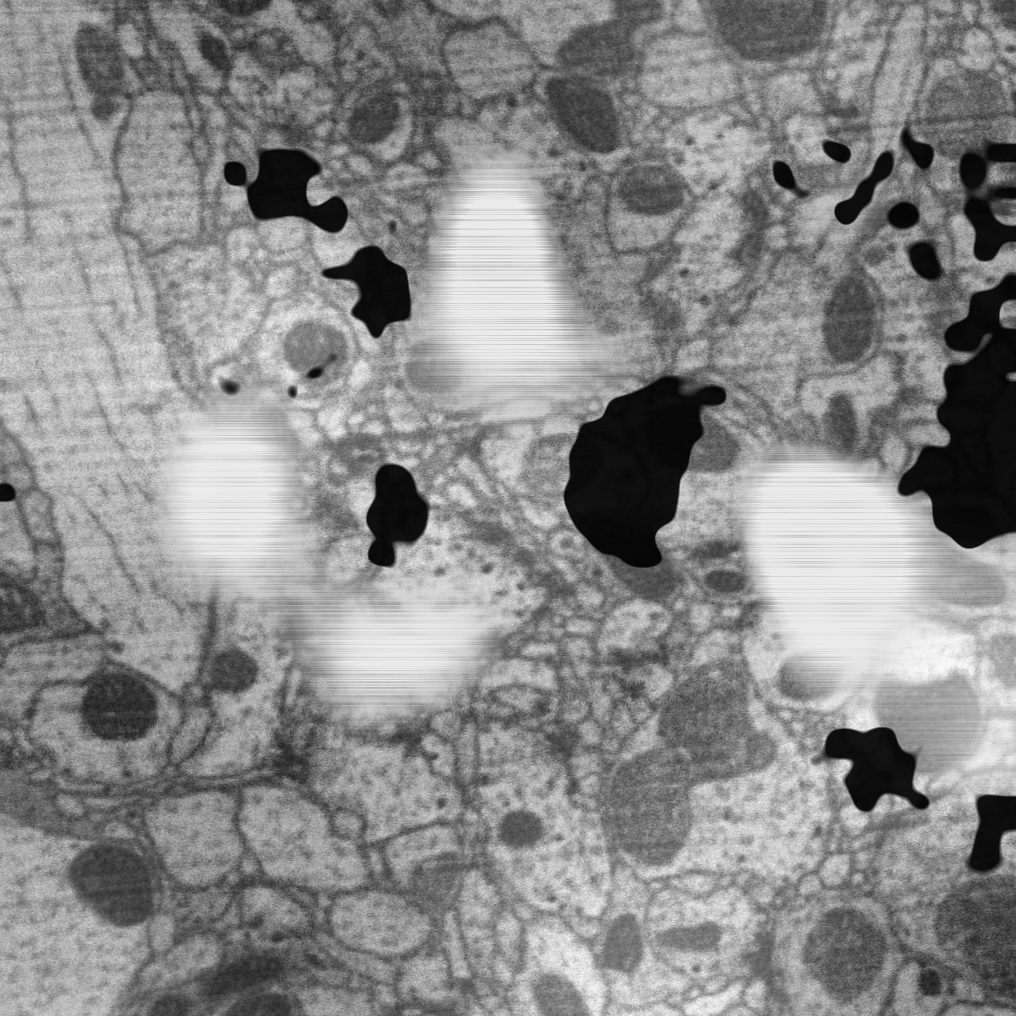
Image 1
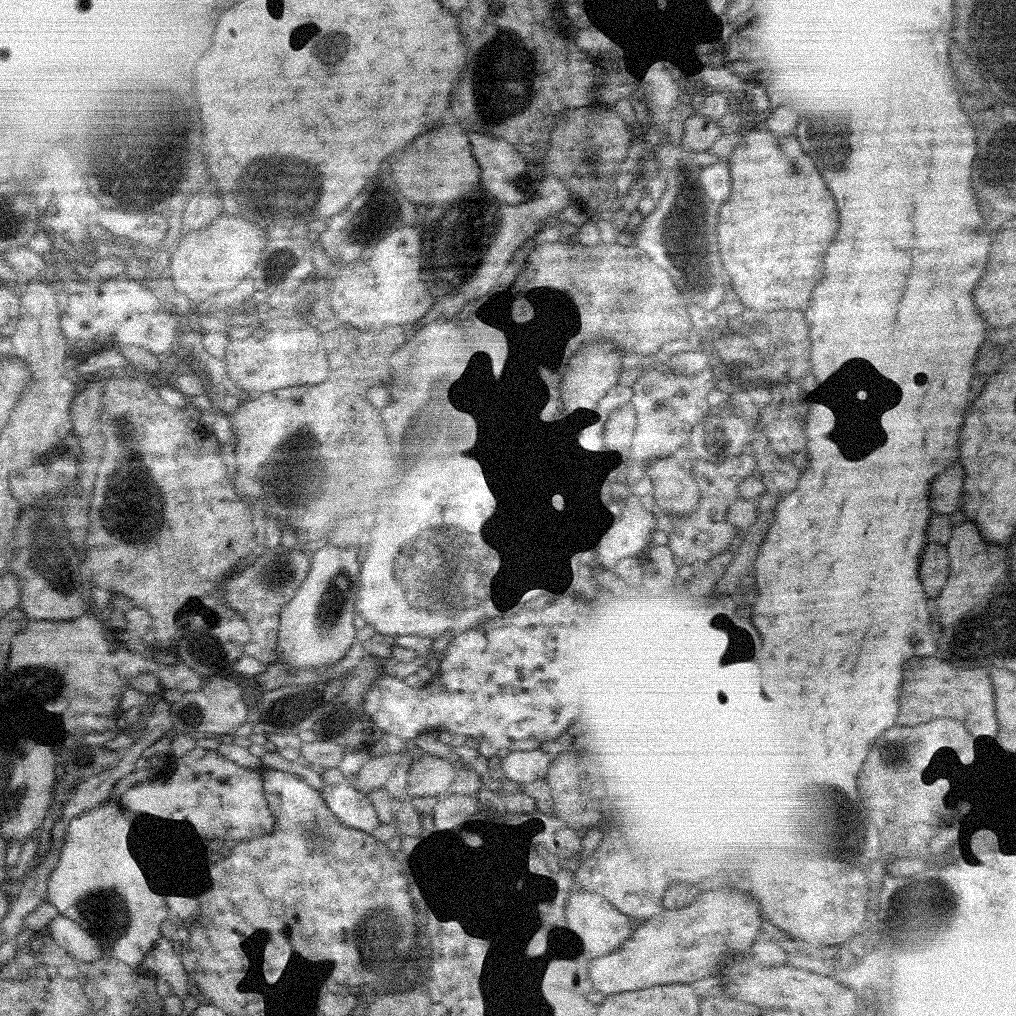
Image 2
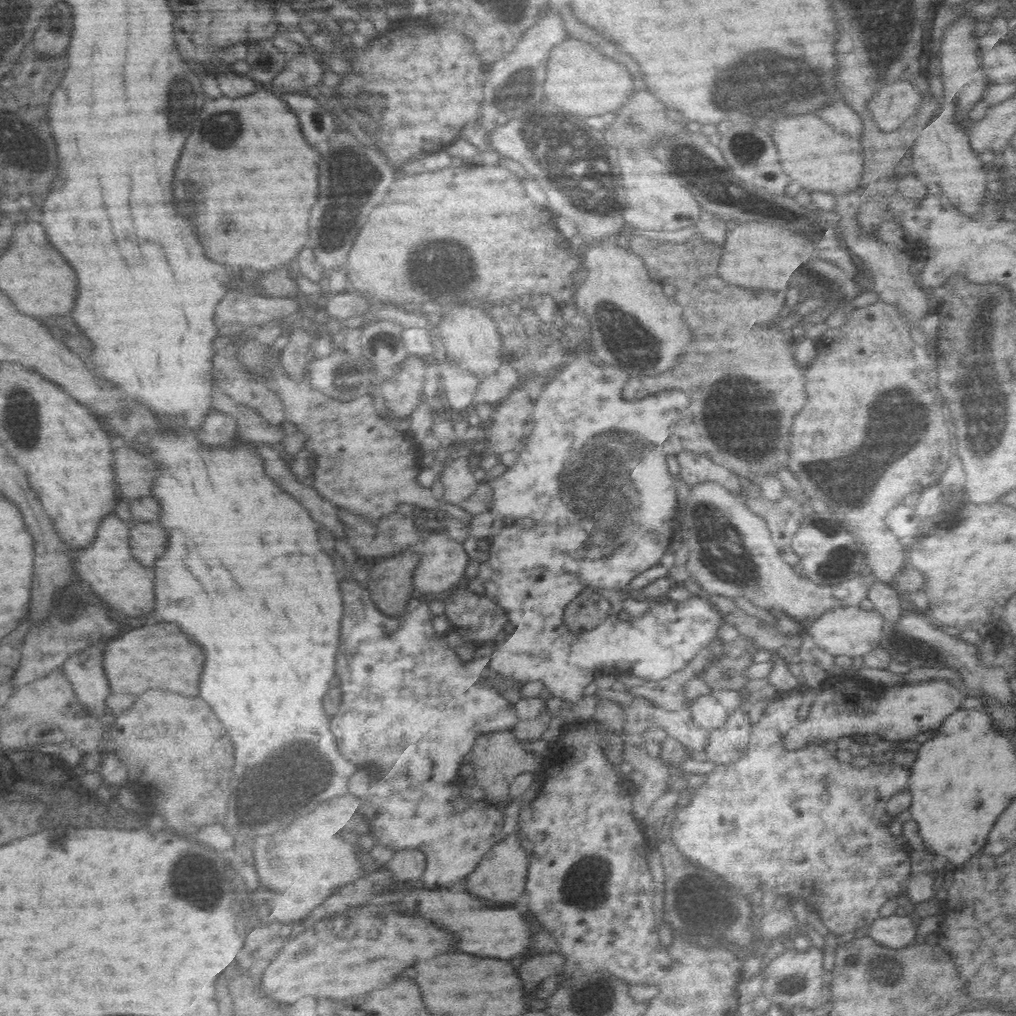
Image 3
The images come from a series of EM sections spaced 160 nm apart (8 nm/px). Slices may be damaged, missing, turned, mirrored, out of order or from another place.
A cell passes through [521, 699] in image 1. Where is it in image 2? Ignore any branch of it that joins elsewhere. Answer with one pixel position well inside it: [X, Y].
[451, 813]

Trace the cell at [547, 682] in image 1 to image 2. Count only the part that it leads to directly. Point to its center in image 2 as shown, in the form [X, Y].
[521, 768]

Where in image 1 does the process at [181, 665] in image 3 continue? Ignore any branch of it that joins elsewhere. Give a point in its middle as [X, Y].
[28, 667]

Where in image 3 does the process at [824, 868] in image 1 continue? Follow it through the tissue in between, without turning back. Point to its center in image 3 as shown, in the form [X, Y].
[893, 932]

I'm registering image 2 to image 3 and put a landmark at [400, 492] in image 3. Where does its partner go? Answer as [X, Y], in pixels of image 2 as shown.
[667, 560]

